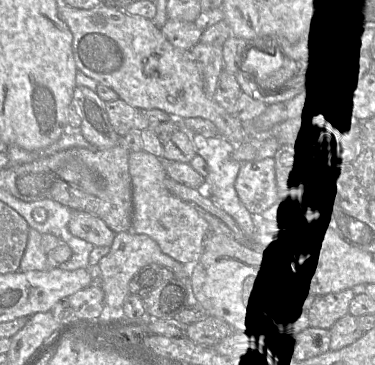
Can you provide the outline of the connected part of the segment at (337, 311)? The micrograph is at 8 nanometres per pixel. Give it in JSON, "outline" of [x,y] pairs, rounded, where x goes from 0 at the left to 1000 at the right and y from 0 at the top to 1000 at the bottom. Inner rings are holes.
{"outline":[[[939,792],[856,808],[829,849],[835,893],[880,901],[907,871],[931,858],[931,836],[944,811]]]}

